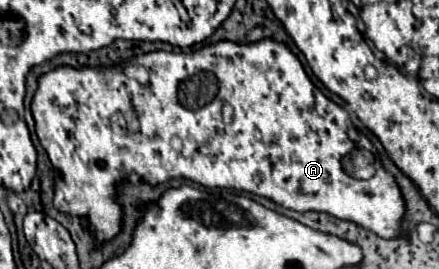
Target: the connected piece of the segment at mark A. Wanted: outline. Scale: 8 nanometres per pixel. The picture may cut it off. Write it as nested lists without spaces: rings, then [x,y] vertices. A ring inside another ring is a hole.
[[[271,37],[255,41],[255,43],[233,43],[233,41],[217,41],[211,45],[205,45],[203,49],[195,51],[195,53],[173,53],[173,51],[153,51],[141,57],[133,57],[133,61],[125,61],[119,63],[115,67],[111,67],[111,73],[105,73],[103,67],[69,67],[69,65],[61,65],[55,67],[53,71],[47,71],[43,75],[39,75],[37,79],[37,89],[33,93],[33,101],[31,101],[31,113],[35,119],[35,133],[39,137],[41,147],[47,151],[49,161],[53,165],[53,169],[59,173],[61,181],[55,181],[55,197],[53,197],[53,205],[57,211],[61,213],[69,213],[73,217],[83,217],[89,223],[89,229],[93,229],[95,239],[99,243],[105,243],[109,239],[113,239],[119,231],[121,231],[121,223],[123,223],[123,209],[117,203],[117,181],[123,181],[123,169],[125,173],[137,173],[147,185],[155,187],[163,181],[169,179],[191,179],[191,181],[201,181],[201,185],[221,185],[221,187],[229,187],[229,189],[239,189],[239,191],[249,191],[261,197],[271,199],[277,205],[283,205],[287,209],[293,211],[323,211],[329,213],[337,219],[345,219],[345,221],[353,221],[359,227],[383,237],[383,239],[395,239],[395,237],[409,237],[405,223],[403,223],[403,215],[405,215],[405,199],[401,195],[401,189],[395,181],[395,177],[391,173],[387,173],[383,169],[383,165],[377,161],[377,169],[375,175],[367,181],[361,179],[353,179],[349,177],[343,167],[341,167],[341,159],[345,157],[345,153],[349,153],[355,147],[365,147],[371,149],[373,153],[375,147],[369,143],[369,139],[357,135],[357,129],[353,127],[353,123],[349,121],[349,113],[333,103],[331,99],[327,99],[323,95],[321,89],[317,89],[311,79],[307,77],[301,61],[297,59],[297,55],[281,41],[275,41]],[[135,63],[143,65],[149,73],[149,79],[145,83],[137,81],[133,77],[133,69]],[[223,103],[229,103],[235,111],[233,115],[233,123],[225,125],[221,119],[221,109]]]

